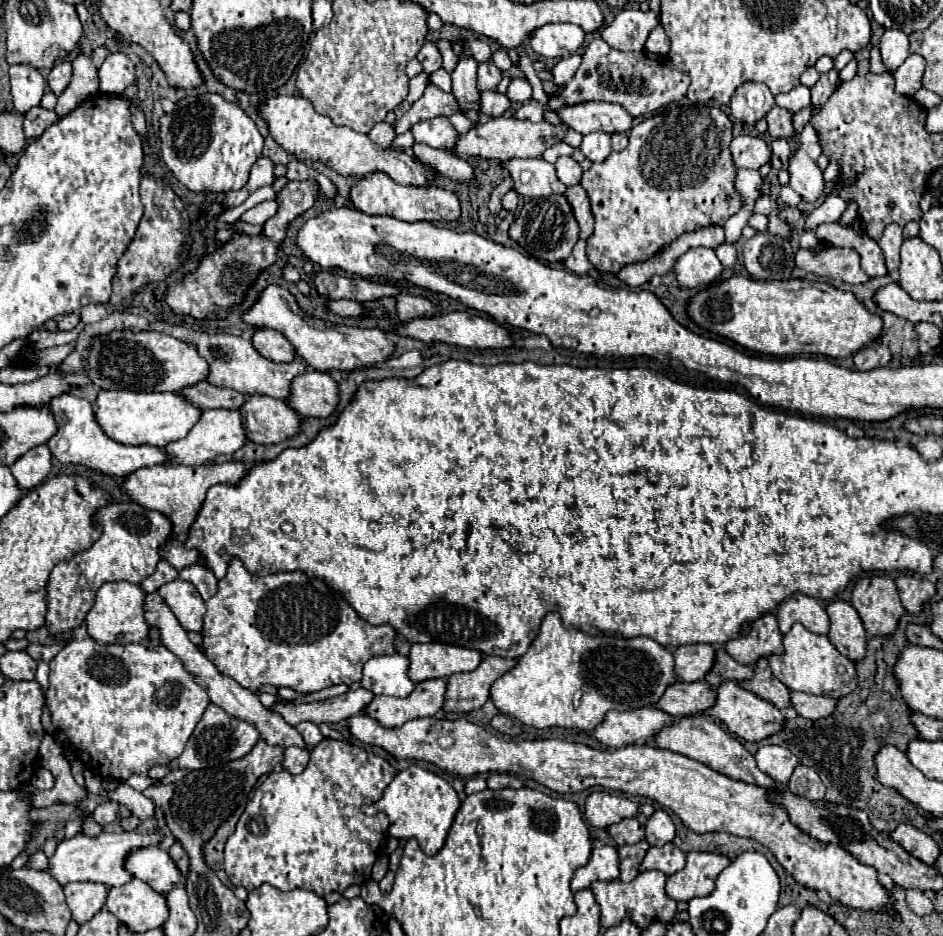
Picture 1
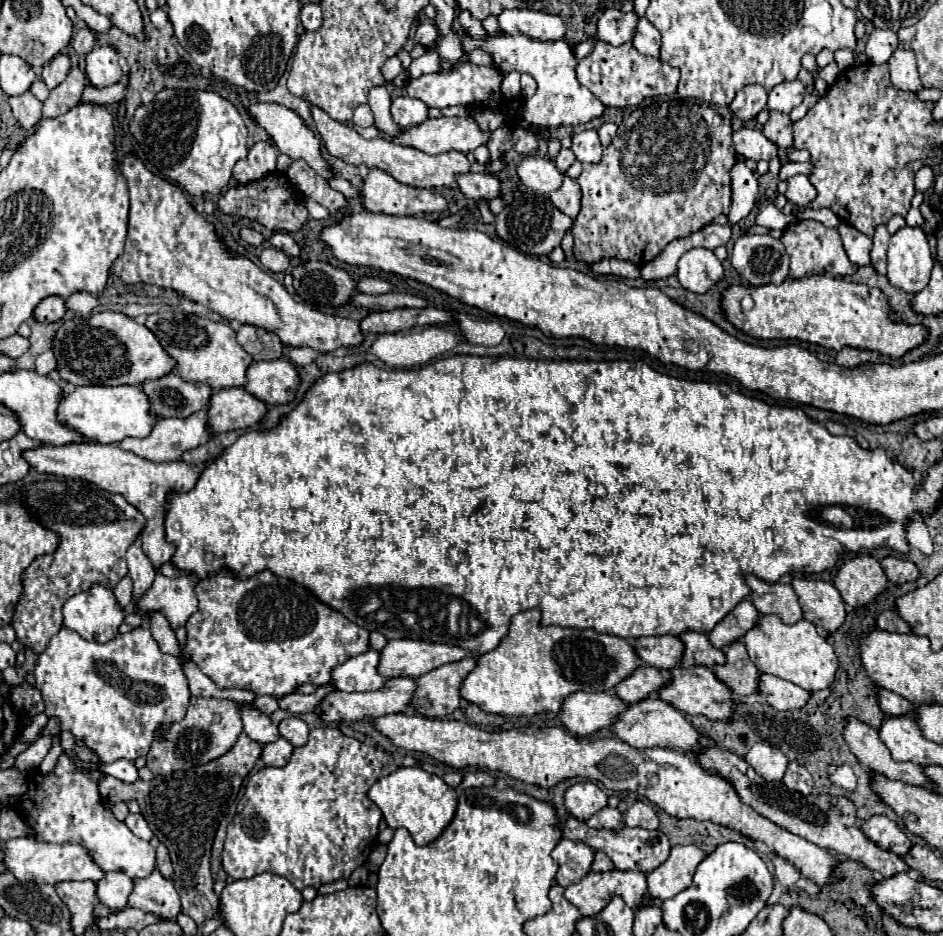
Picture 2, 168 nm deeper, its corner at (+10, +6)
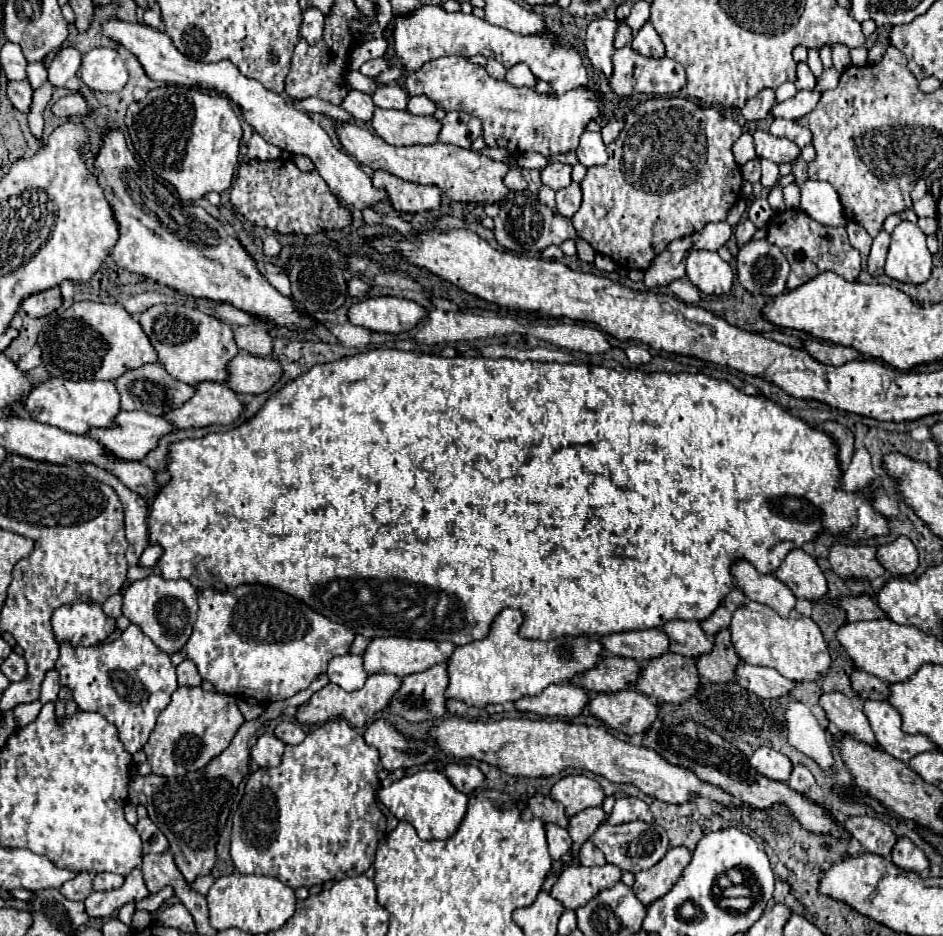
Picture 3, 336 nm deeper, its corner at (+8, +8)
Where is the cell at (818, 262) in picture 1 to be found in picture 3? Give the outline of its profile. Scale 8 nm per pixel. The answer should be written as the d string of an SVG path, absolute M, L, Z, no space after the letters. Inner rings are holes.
M792 208L784 210L780 214L774 214L774 218L768 224L768 236L766 240L782 250L790 264L788 274L788 290L794 290L820 272L836 272L838 276L844 276L846 280L858 280L858 274L862 270L862 258L858 250L854 250L848 242L846 228L832 228L832 226L818 226L808 214L802 214L802 210Z

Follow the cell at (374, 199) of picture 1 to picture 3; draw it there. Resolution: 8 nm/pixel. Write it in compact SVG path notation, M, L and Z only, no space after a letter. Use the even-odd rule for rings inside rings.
M376 170L372 176L372 182L376 188L388 190L390 202L396 210L416 214L416 212L436 210L440 206L442 194L436 186L422 186L422 184L406 182L384 170Z

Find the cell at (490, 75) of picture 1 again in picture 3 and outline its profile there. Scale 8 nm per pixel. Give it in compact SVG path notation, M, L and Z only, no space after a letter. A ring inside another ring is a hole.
M462 56L426 62L418 72L406 76L406 90L410 96L428 96L436 108L444 112L456 110L480 118L486 146L498 146L520 154L538 152L546 158L576 150L588 122L596 120L604 106L600 94L586 86L568 90L560 96L538 94L532 88L516 88L506 80L494 80L482 66Z

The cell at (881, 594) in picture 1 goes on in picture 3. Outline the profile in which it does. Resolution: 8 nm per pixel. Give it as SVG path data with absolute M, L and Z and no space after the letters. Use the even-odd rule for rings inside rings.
M832 544L828 554L832 570L842 578L864 578L872 580L874 576L884 576L884 568L876 560L874 546L850 546L850 544Z

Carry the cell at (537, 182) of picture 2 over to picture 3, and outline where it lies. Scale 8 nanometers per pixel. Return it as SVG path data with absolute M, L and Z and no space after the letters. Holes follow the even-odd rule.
M552 162L540 172L540 176L542 176L542 182L546 186L550 186L552 190L560 190L560 188L570 186L570 182L572 182L572 166L562 164L562 162Z

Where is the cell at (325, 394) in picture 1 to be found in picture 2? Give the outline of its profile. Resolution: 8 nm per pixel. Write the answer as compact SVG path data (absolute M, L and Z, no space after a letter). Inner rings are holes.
M286 358L272 362L254 362L252 368L248 368L246 390L270 406L290 404L296 398L298 386L298 368Z

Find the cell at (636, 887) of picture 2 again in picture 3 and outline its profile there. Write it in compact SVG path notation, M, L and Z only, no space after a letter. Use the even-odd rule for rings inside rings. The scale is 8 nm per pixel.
M572 864L568 866L558 880L552 886L550 896L558 900L566 910L576 910L578 906L584 906L598 894L598 890L614 886L614 882L620 880L620 868L618 866L580 866Z

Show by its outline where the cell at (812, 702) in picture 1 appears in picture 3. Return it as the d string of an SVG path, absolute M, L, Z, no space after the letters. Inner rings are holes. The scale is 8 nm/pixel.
M736 664L734 668L734 680L758 694L760 698L766 698L766 700L772 700L772 698L778 698L778 696L786 696L790 692L790 686L794 686L792 680L784 678L778 670L774 668L766 668L766 666L752 666L752 664Z

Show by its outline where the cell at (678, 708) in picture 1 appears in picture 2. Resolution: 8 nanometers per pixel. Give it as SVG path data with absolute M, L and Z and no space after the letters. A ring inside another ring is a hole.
M642 664L628 680L622 680L616 686L616 694L628 704L636 704L640 700L650 698L652 694L658 694L668 682L670 682L668 674Z

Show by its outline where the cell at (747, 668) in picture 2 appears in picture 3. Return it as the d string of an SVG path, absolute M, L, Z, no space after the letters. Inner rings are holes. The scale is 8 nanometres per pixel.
M720 630L714 636L714 648L710 654L702 654L696 660L700 680L708 682L730 682L734 678L734 666L740 662L738 654L730 646L730 630Z

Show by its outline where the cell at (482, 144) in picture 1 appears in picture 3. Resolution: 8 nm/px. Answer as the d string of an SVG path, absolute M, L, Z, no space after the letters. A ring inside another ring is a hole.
M376 108L372 116L374 132L392 146L438 142L440 122L432 116L414 116L404 110Z

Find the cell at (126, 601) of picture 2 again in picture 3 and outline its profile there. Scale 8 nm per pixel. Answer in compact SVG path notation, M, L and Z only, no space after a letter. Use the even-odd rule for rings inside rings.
M120 594L110 596L110 598L104 602L102 610L104 610L106 616L110 616L110 618L118 618L118 616L122 614L122 596L120 596Z

